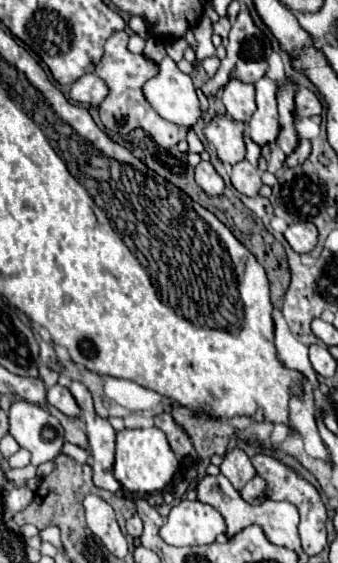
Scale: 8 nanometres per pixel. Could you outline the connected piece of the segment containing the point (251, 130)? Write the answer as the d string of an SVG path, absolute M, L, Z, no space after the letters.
M266 75L254 83L256 87L256 113L248 125L248 135L258 145L270 143L278 133L278 85Z

